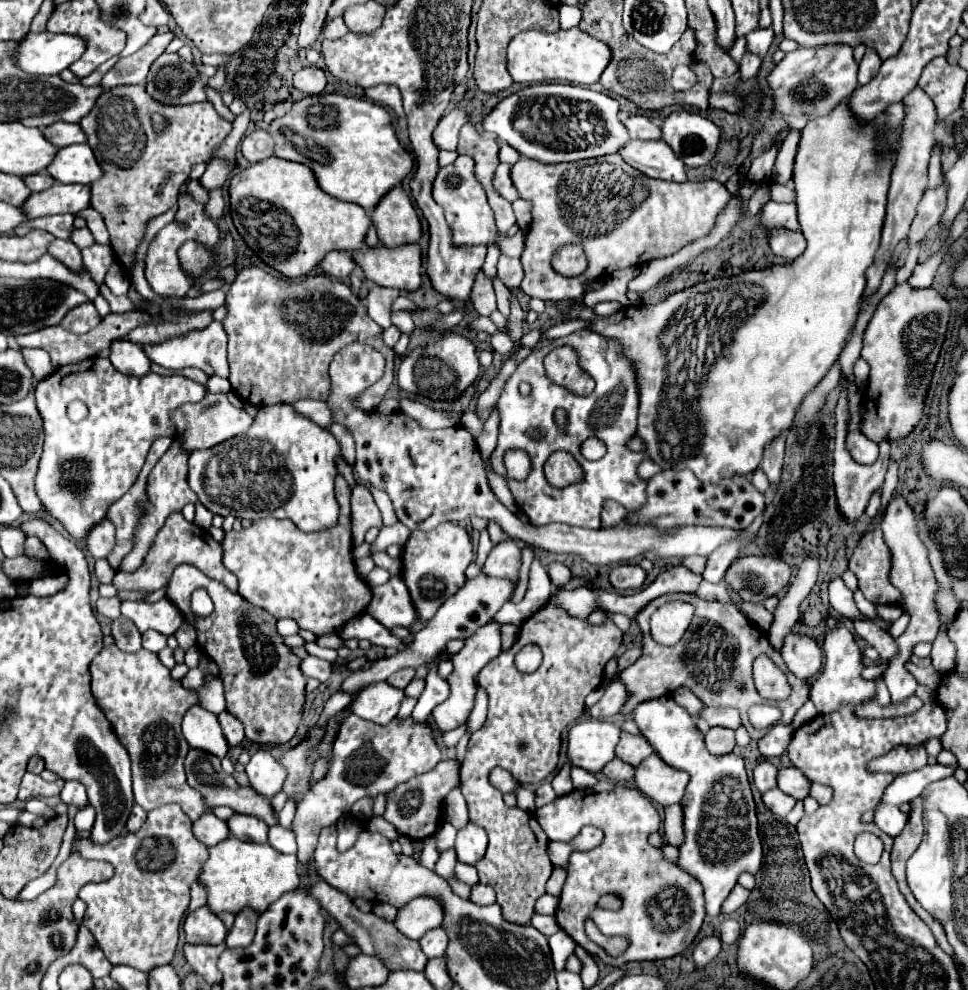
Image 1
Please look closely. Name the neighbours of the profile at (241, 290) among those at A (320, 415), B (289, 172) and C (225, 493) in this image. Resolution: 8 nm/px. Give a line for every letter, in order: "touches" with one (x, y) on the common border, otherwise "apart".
A: touches (310, 399)
B: touches (297, 277)
C: touches (281, 403)

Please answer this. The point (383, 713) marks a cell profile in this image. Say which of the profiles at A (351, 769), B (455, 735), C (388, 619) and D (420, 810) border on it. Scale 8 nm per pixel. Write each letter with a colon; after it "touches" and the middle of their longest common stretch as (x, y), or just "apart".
A: touches (372, 720)
B: apart
C: apart
D: apart

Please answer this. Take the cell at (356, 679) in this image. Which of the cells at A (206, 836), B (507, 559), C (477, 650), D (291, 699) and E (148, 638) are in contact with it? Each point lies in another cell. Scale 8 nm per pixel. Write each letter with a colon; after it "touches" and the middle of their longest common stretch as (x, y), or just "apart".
A: apart
B: touches (499, 577)
C: touches (478, 628)
D: apart
E: apart

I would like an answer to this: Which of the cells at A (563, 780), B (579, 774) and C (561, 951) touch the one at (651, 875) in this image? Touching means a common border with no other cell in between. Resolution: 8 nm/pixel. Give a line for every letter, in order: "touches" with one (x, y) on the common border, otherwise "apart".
A: touches (565, 794)
B: touches (588, 787)
C: touches (570, 935)

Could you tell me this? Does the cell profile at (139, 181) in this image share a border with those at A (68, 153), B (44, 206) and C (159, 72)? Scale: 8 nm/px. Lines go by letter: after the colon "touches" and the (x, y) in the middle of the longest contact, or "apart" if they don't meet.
A: touches (97, 162)
B: touches (91, 194)
C: touches (182, 104)

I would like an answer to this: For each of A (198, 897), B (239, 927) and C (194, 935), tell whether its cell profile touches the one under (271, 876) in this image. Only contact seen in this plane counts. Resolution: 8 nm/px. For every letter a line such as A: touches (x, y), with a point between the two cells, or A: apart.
A: touches (206, 890)
B: touches (249, 908)
C: touches (211, 910)

